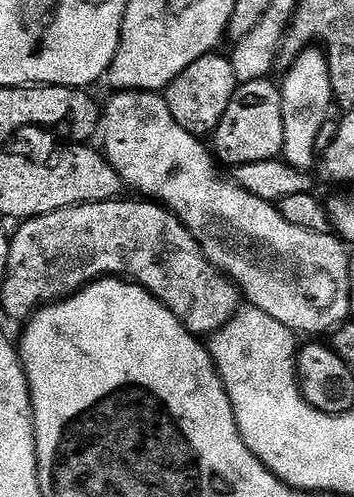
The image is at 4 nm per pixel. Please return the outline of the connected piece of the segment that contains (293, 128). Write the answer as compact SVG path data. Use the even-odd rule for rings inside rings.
M317 46L307 47L300 53L300 57L296 57L294 64L285 68L283 75L286 76L280 79L284 113L284 149L281 158L296 169L309 172L313 163L315 166L316 156L319 154L316 136L331 118L330 106L333 108L336 103L326 52Z

